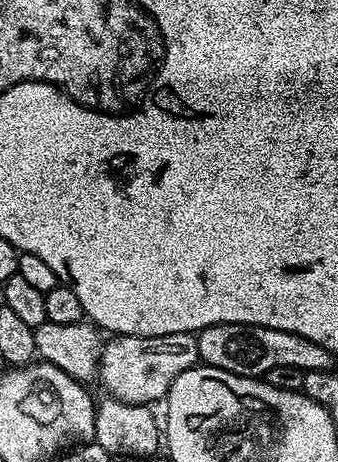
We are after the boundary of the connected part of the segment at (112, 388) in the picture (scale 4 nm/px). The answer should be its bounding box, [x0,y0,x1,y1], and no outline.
[98,333,199,405]

